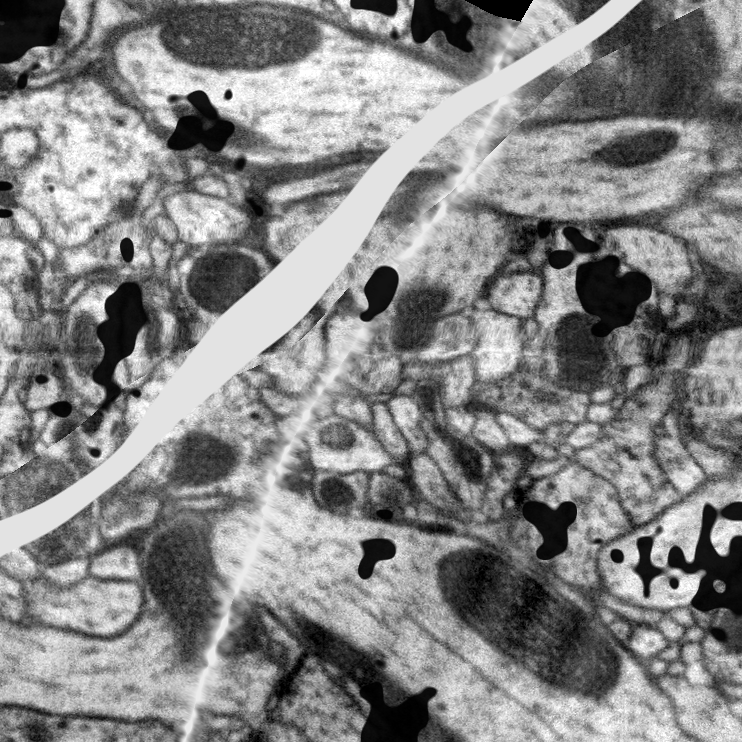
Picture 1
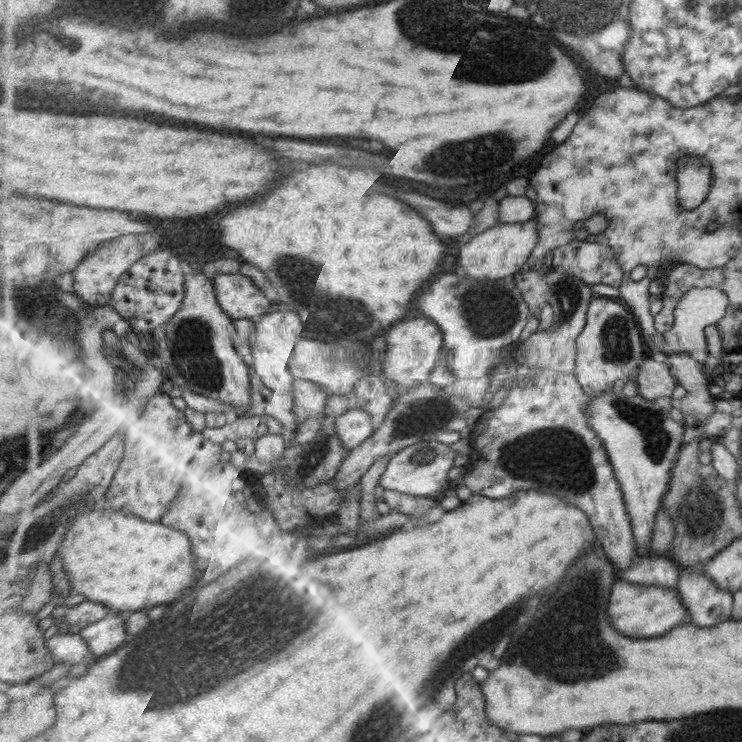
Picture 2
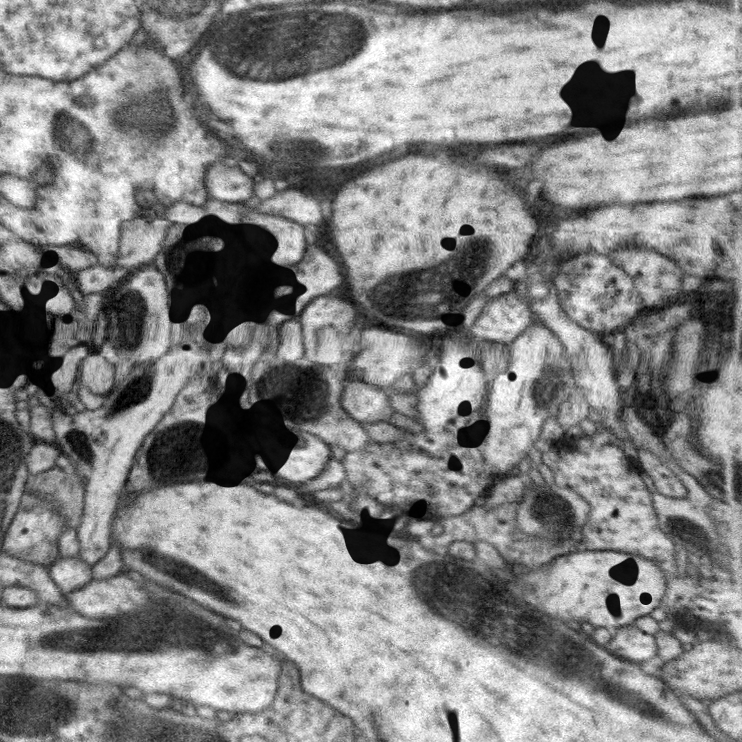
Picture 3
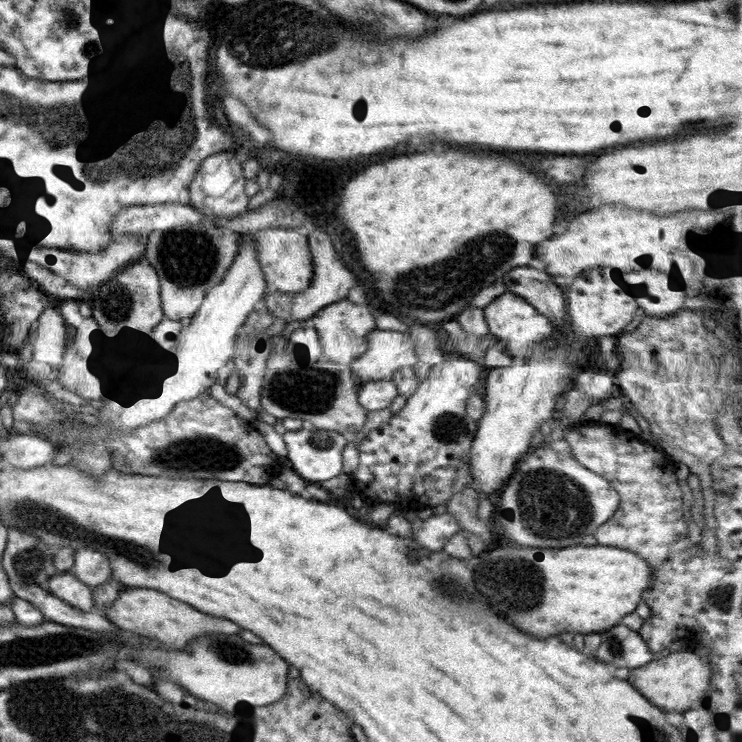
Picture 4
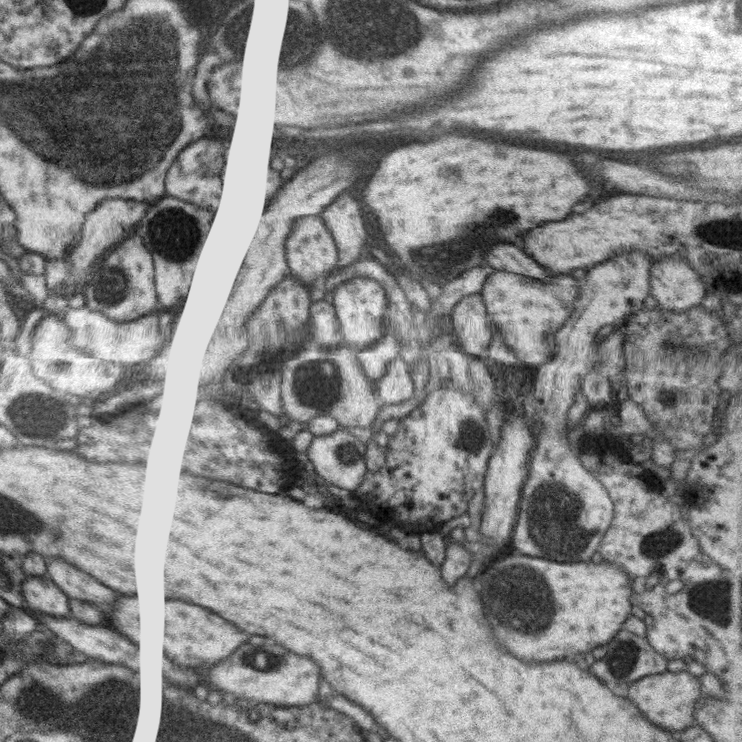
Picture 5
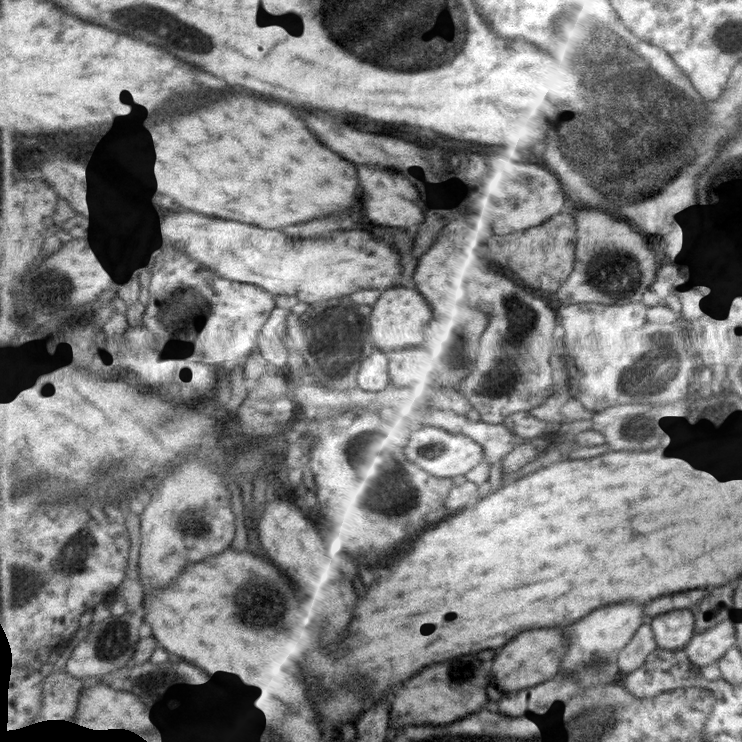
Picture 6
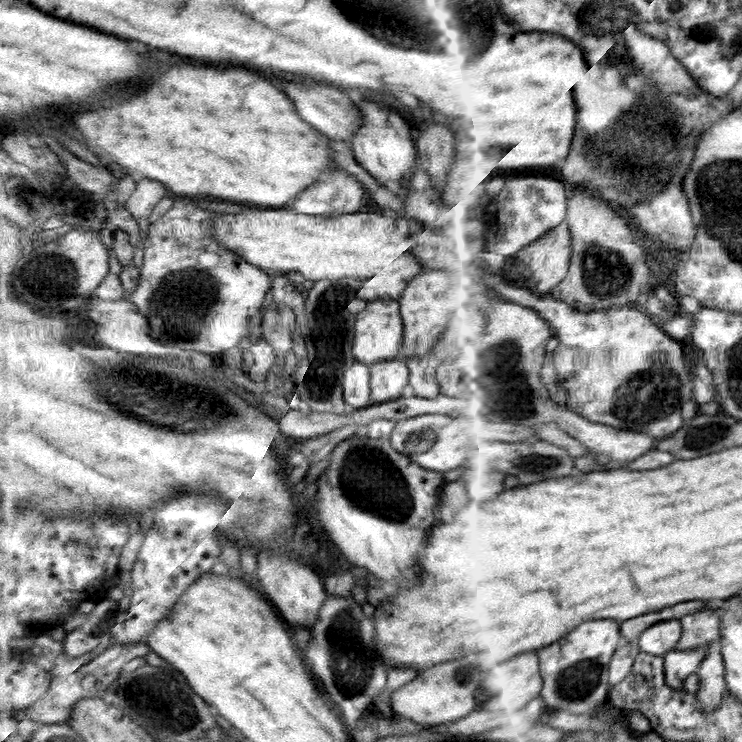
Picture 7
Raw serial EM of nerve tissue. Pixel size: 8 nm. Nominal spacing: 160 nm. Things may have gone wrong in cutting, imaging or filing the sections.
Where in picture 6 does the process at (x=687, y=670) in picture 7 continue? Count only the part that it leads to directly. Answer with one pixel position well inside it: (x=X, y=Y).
(x=705, y=648)

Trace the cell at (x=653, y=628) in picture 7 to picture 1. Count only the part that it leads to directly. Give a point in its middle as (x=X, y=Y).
(x=121, y=562)

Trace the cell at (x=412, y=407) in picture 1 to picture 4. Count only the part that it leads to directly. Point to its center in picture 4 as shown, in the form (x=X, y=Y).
(x=374, y=396)

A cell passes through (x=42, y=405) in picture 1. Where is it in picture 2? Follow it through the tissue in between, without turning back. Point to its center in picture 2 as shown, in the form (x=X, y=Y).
(x=654, y=382)

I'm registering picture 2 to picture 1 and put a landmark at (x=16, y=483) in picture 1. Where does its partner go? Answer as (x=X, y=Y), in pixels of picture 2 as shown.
(x=724, y=492)

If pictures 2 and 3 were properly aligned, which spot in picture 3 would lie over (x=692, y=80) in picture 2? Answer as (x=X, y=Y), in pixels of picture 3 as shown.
(x=51, y=54)

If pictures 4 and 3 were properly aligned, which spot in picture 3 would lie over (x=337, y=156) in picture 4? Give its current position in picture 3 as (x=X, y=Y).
(x=338, y=158)

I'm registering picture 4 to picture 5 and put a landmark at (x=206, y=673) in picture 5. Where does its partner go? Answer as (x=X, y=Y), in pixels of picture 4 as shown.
(x=194, y=671)

